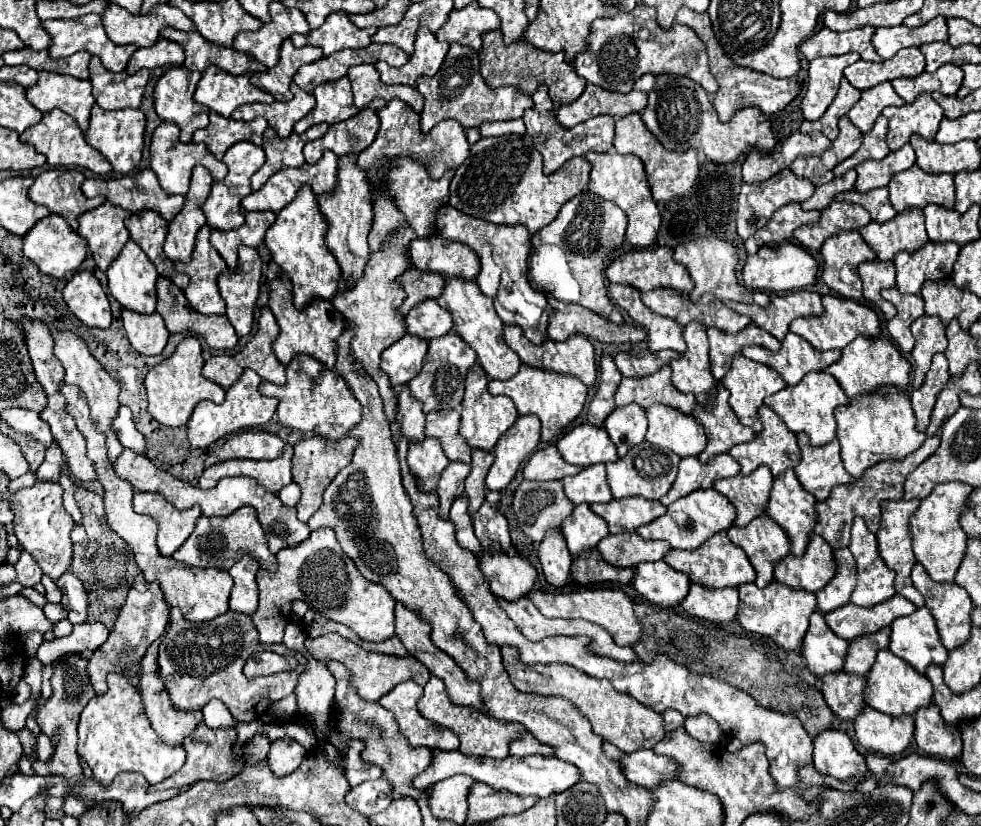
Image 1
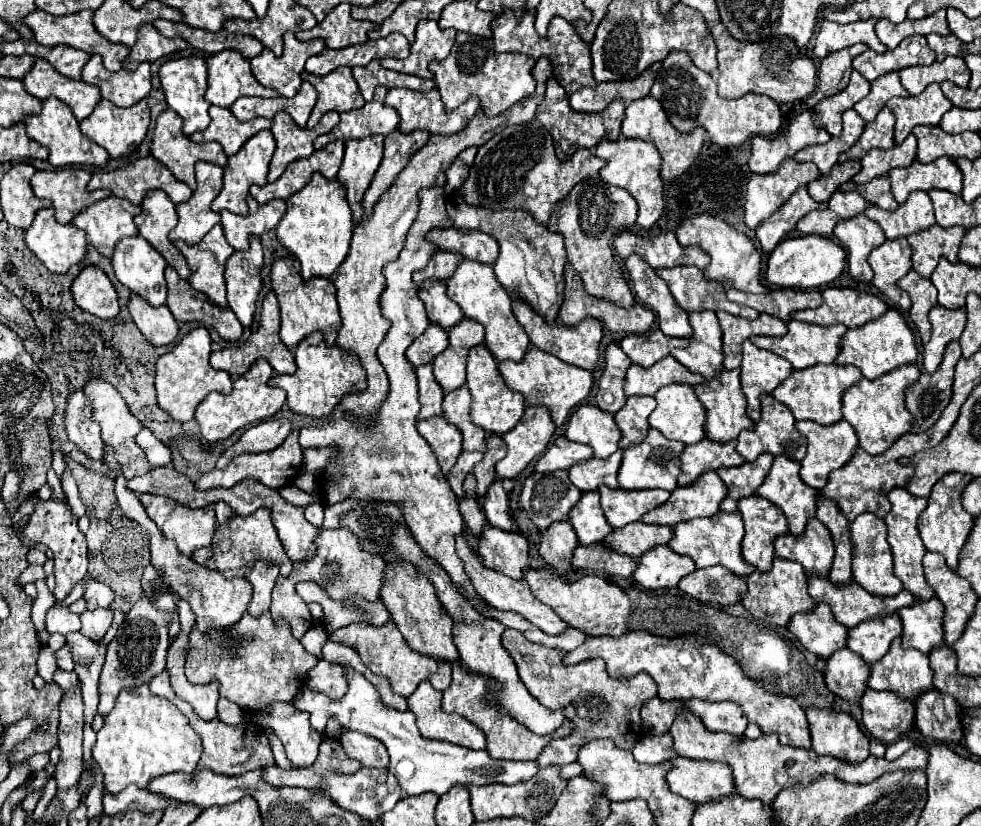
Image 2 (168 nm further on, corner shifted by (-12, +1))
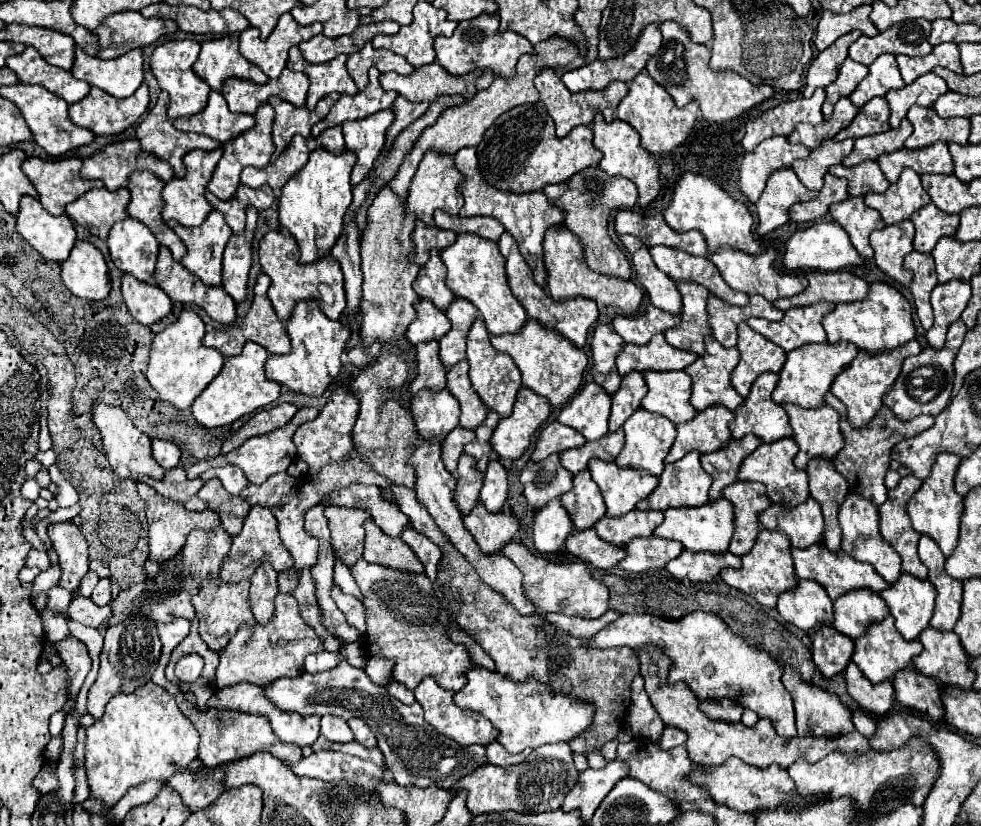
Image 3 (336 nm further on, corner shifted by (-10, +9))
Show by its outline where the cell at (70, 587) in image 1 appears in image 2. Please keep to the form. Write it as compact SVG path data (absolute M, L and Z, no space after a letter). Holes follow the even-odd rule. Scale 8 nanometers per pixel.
M89 579L89 581L85 583L83 599L87 601L87 609L89 609L89 611L99 609L99 607L107 609L107 607L111 605L111 601L113 601L113 591L111 591L107 585Z

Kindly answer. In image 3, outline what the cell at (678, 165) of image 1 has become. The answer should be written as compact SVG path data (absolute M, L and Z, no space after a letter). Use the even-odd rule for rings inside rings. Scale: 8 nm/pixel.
M641 71L639 77L635 77L635 81L629 85L627 97L623 97L617 107L617 117L629 123L641 135L641 145L649 153L669 153L677 145L681 145L693 129L697 113L699 105L695 101L681 109L675 107L671 95L663 87L659 87L659 83L655 83L645 71Z

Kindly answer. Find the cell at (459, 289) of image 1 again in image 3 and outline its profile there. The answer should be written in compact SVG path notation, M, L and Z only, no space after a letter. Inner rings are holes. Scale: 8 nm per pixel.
M459 233L457 241L443 249L441 261L447 267L447 287L459 295L469 299L479 313L483 315L483 321L493 335L505 335L505 333L517 333L525 321L527 313L521 307L521 303L511 295L511 289L507 287L507 273L505 273L505 259L499 253L499 247L495 241L489 241L479 235L471 233Z

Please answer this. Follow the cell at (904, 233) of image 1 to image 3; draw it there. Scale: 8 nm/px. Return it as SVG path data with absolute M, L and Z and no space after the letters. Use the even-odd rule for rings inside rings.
M911 169L903 171L899 179L889 185L887 191L865 195L865 205L877 209L887 225L909 219L917 209L925 207L929 201L931 199L923 189L919 175Z

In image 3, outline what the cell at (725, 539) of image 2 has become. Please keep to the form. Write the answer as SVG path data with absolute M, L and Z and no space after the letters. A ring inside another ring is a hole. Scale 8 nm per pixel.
M715 499L707 501L699 507L677 507L667 509L663 513L663 523L653 531L657 537L675 539L689 551L713 551L713 553L725 553L729 549L729 541L733 535L733 507L727 503L727 499Z

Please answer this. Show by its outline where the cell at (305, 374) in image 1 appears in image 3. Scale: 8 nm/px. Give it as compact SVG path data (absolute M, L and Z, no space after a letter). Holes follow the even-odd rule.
M313 299L299 301L295 311L285 323L287 333L291 337L291 351L287 355L269 355L265 363L267 379L273 379L281 385L287 385L291 391L299 391L305 395L321 395L329 383L337 381L341 371L341 353L347 347L347 339L351 335L349 327L341 321L331 321L319 311L319 303Z

